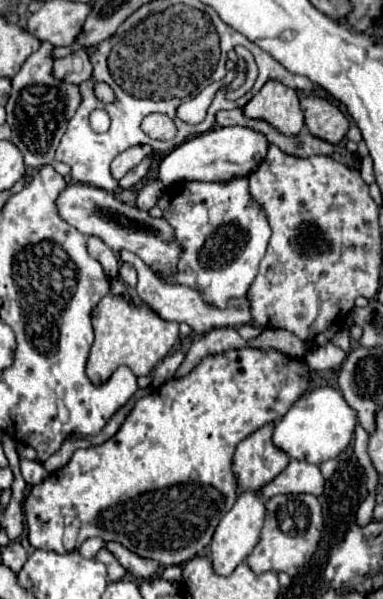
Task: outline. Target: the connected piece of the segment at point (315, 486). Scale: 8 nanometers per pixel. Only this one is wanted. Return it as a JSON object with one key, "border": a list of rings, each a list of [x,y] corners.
{"border":[[[291,459],[289,465],[285,467],[285,471],[281,471],[273,481],[263,485],[259,489],[259,493],[267,499],[275,497],[275,495],[287,495],[287,493],[319,495],[319,491],[323,491],[323,483],[325,483],[325,479],[317,465]]]}

